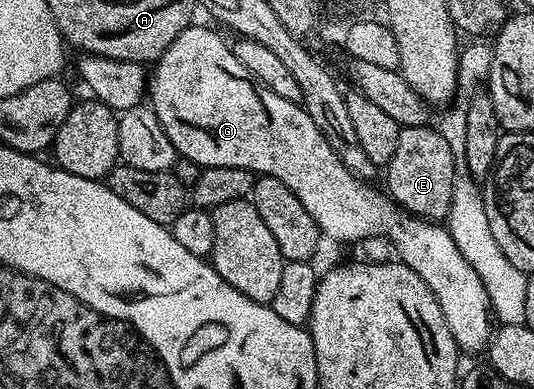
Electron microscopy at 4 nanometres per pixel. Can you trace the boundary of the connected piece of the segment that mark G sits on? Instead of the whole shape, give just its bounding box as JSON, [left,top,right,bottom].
[147,26,495,353]

